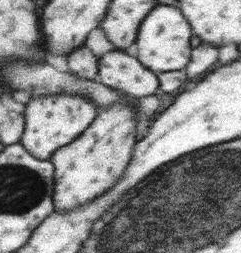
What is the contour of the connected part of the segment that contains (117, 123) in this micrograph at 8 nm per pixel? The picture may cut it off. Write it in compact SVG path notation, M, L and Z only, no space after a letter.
M112 103L112 107L100 109L94 121L87 127L78 139L74 139L68 146L62 147L51 155L49 159L55 167L53 175L53 203L58 213L68 213L80 205L92 203L94 198L108 191L122 176L128 162L131 160L136 145L137 116L128 103Z

